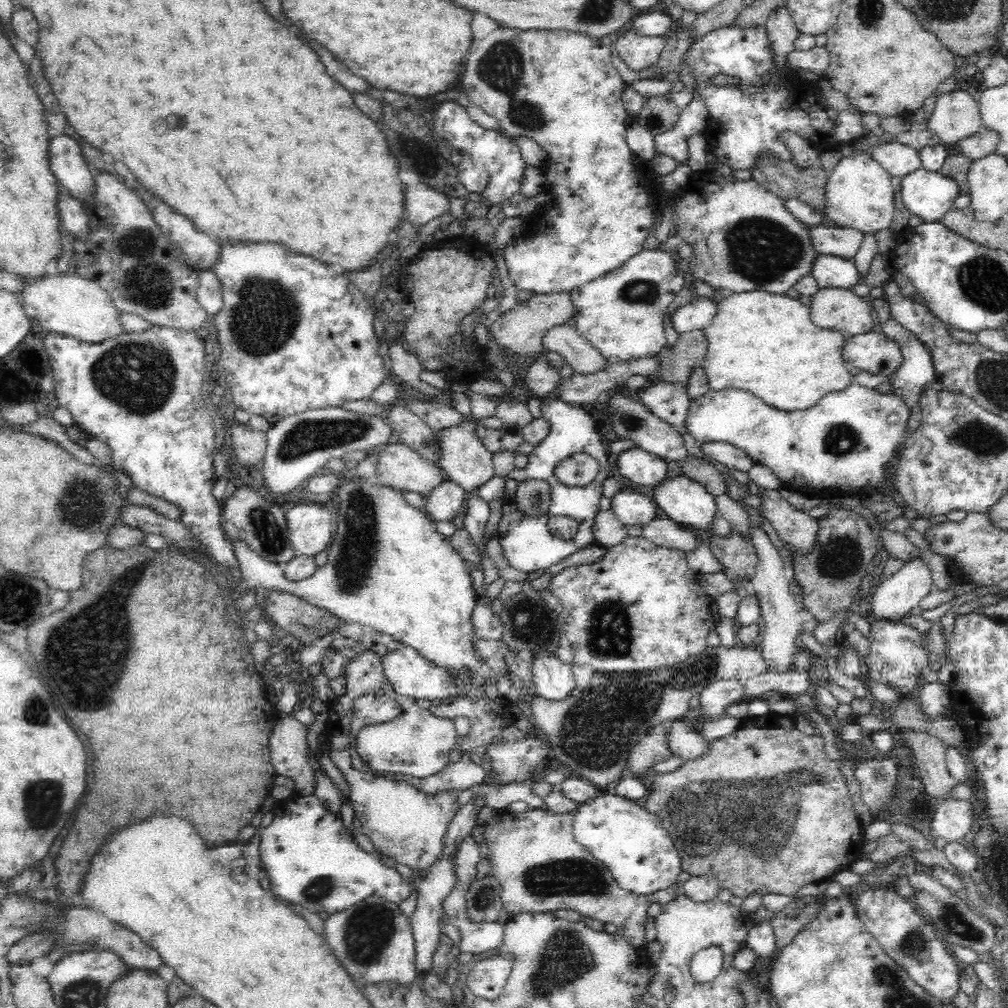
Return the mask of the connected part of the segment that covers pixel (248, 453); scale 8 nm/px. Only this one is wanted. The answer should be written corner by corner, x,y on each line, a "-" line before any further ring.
233,422
229,426
232,439
231,454
242,466
257,466
264,458
267,437
264,431
256,431
249,423

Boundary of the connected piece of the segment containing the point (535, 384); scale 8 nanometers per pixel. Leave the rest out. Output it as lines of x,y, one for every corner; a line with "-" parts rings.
543,357
530,365
522,380
524,386
530,390
530,393
540,399
557,390
561,383
564,382
561,378
561,370
554,368

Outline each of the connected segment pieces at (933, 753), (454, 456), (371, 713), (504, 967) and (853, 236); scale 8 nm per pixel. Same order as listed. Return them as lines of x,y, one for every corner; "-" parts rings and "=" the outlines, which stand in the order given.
899,728
896,734
900,743
908,746
914,754
926,794
939,802
950,800
958,786
958,779
946,765
946,745
934,736
916,733
912,729
=
467,418
467,422
462,426
451,428
450,431
443,431
441,438
443,438
443,457
438,466
445,473
448,481
455,482
466,494
475,494
476,490
486,484
490,478
495,476
494,464
492,463
492,456
484,446
478,442
476,435
474,435
473,426
476,424
475,420
=
364,695
353,702
353,718
349,734
351,765
360,773
370,773
370,767
362,762
356,750
357,734
365,726
372,726
394,720
402,708
392,697
386,695
=
511,956
484,958
472,966
467,986
486,1001
498,1001
503,994
512,966
=
816,225
810,227
810,237
818,254
853,259
864,240
864,233
848,227

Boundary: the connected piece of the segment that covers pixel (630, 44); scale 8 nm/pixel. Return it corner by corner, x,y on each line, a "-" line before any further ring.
625,28
614,39
617,54
635,72
658,62
665,38
647,36

